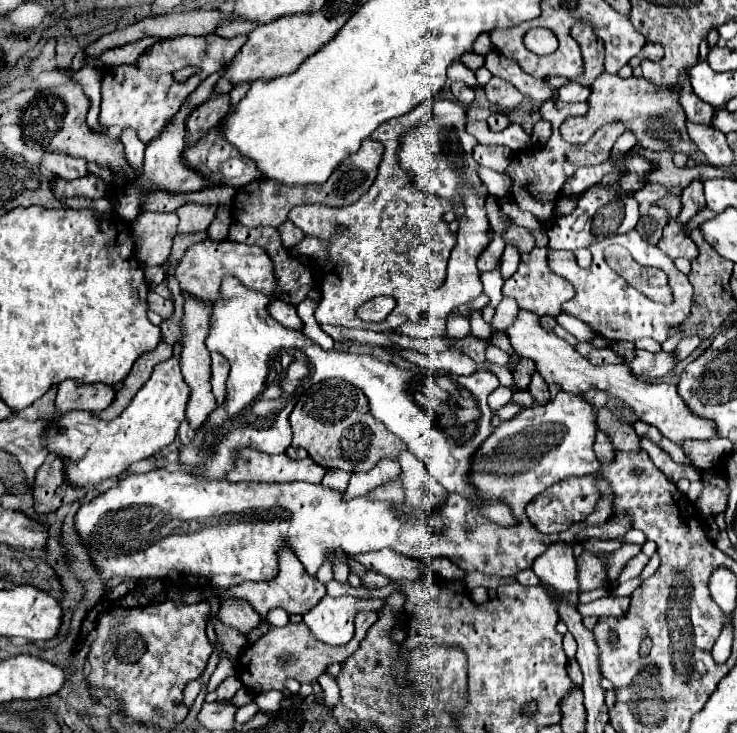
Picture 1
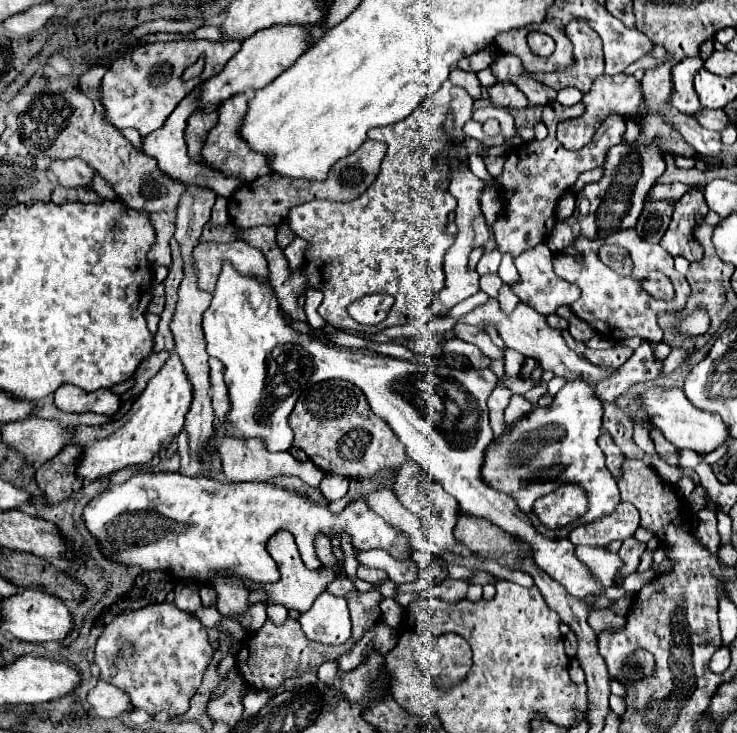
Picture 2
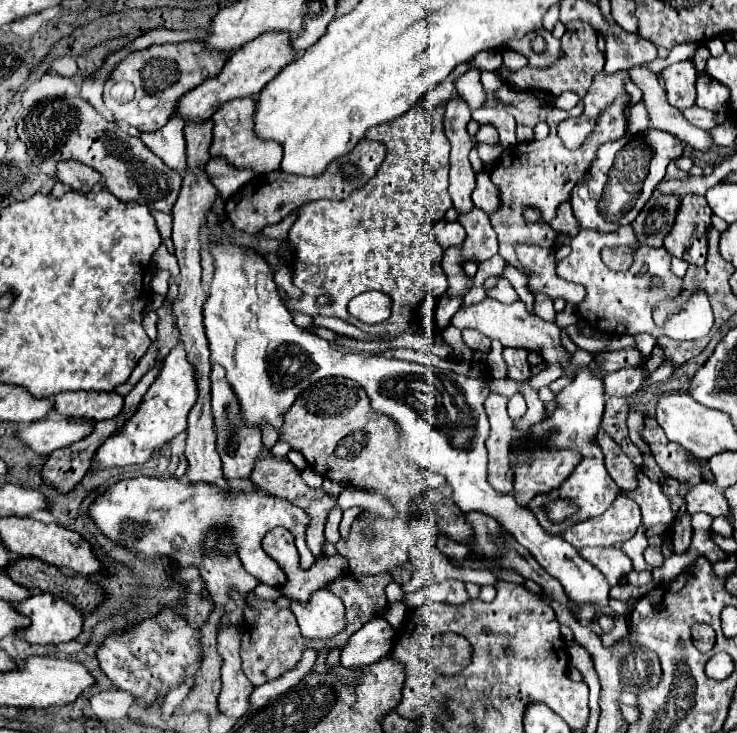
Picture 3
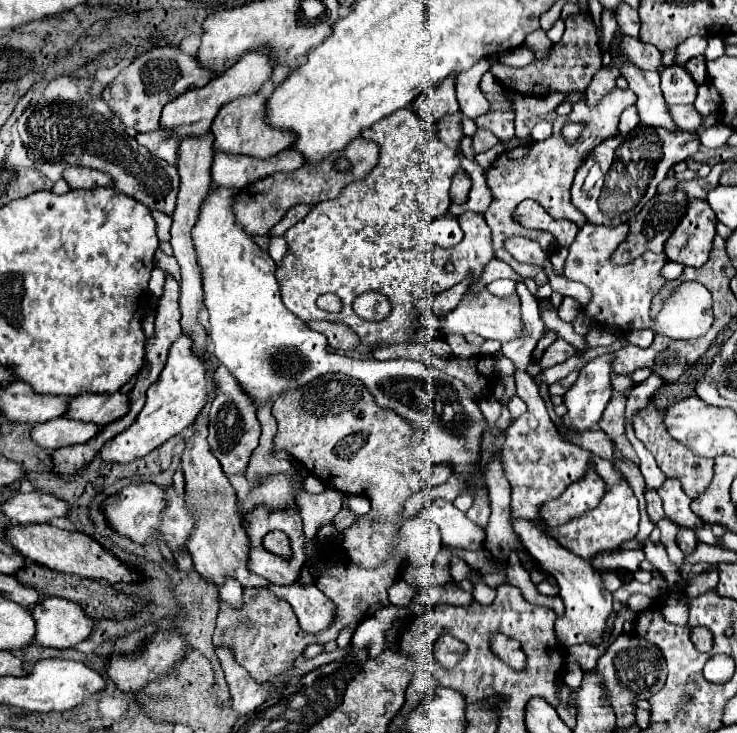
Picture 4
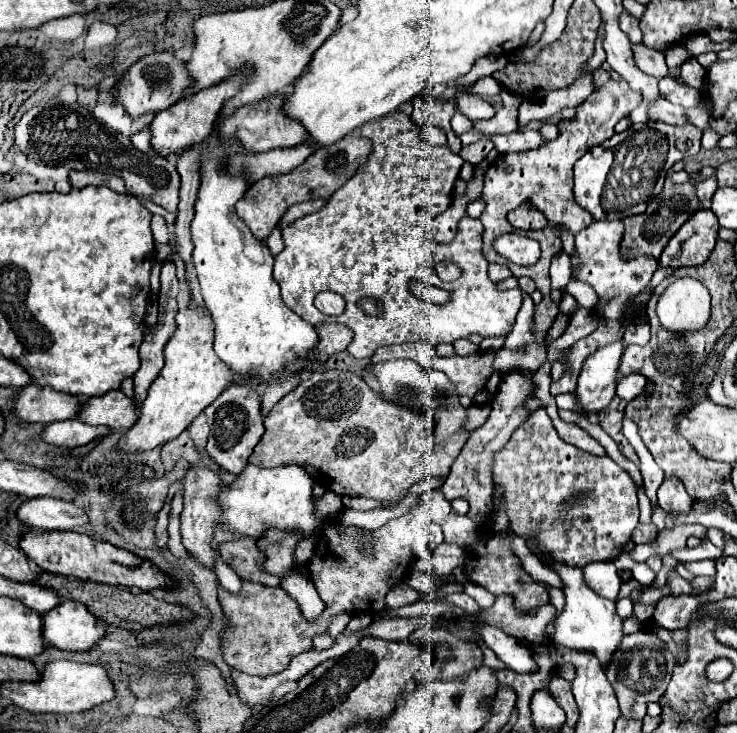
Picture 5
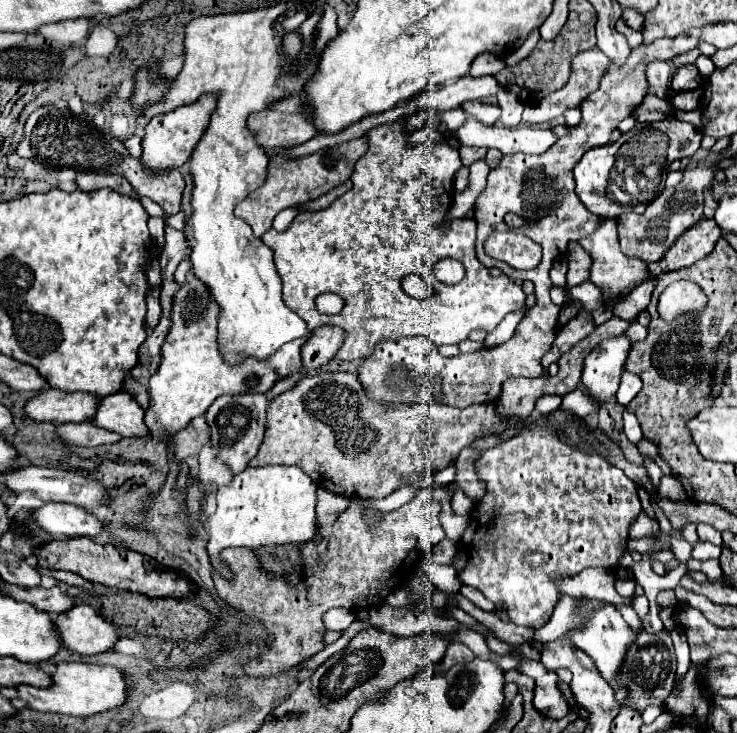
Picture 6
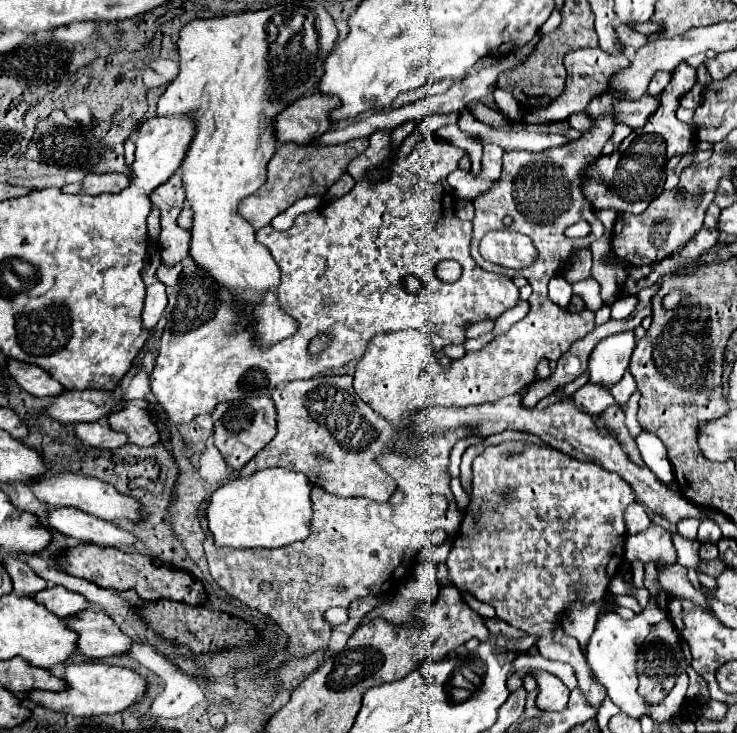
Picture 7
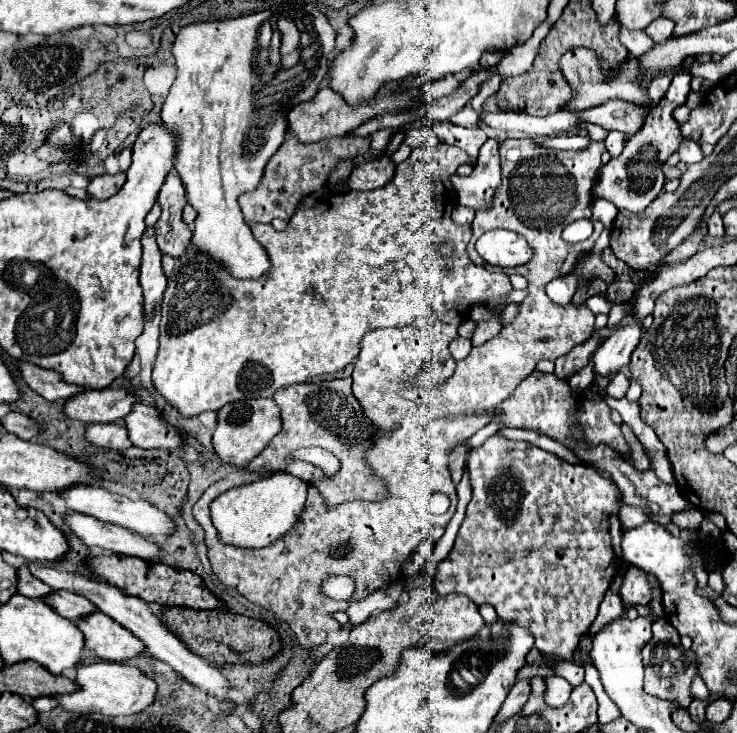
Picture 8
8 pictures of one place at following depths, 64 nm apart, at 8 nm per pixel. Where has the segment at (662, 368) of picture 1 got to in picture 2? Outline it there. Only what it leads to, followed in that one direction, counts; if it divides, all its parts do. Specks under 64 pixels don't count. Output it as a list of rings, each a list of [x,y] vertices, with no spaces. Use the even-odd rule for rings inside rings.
[[[642,342],[626,364],[596,384],[596,394],[602,402],[612,402],[614,398],[626,394],[634,384],[656,380],[660,376],[660,368],[662,362],[656,362],[652,358],[650,342]]]

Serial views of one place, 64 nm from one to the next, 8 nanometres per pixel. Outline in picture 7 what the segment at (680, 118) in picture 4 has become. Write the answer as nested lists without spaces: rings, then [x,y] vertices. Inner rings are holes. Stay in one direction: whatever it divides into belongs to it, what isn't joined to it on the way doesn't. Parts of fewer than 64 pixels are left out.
[[[646,94],[640,100],[618,100],[612,108],[612,118],[616,124],[626,124],[632,130],[642,128],[648,120],[648,116],[658,108],[658,98]]]

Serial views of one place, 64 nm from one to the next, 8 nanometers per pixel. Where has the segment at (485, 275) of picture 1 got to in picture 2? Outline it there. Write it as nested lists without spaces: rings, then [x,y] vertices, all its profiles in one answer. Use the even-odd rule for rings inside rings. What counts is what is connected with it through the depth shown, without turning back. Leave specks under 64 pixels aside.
[[[486,274],[480,278],[480,290],[484,290],[488,296],[496,298],[498,296],[498,290],[502,286],[502,280],[496,276],[496,274]]]

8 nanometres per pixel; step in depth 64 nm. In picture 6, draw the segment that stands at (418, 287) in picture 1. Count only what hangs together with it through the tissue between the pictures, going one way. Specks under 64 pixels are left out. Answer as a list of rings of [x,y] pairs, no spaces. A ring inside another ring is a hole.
[[[404,120],[376,126],[368,132],[370,148],[362,160],[354,166],[352,172],[352,190],[334,200],[326,210],[314,212],[306,210],[296,216],[292,226],[284,232],[270,228],[262,242],[272,248],[274,264],[282,278],[282,300],[296,312],[308,326],[312,334],[318,326],[338,326],[346,332],[342,346],[334,354],[336,360],[358,360],[372,354],[374,346],[384,338],[402,338],[402,336],[428,336],[432,346],[442,344],[460,344],[468,338],[472,330],[486,328],[492,332],[498,322],[514,310],[524,306],[524,292],[508,276],[494,278],[486,266],[474,256],[476,232],[468,232],[468,220],[450,218],[448,210],[452,204],[452,176],[462,166],[456,148],[450,148],[446,141],[438,144],[418,144],[408,146],[408,134],[404,132]],[[442,258],[456,258],[464,264],[466,276],[462,282],[448,286],[438,282],[434,276],[434,264]],[[408,274],[418,274],[430,286],[430,296],[424,300],[410,298],[402,290],[402,278]],[[332,292],[344,300],[344,308],[330,316],[316,310],[316,296]]]

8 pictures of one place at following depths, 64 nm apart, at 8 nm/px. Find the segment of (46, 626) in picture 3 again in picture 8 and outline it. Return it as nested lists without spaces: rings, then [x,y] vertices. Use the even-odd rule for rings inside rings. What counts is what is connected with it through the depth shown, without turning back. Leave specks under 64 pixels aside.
[[[94,612],[86,618],[80,618],[78,628],[86,638],[86,648],[96,652],[98,658],[108,662],[124,662],[134,656],[140,656],[146,646],[132,632],[122,628],[116,620],[108,618],[102,612]]]

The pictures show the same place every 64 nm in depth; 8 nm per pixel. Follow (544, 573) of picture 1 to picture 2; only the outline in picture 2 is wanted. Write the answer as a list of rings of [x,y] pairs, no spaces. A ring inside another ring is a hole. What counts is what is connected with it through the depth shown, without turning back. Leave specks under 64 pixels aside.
[[[230,262],[222,264],[222,272],[218,276],[216,288],[212,292],[212,302],[204,312],[204,334],[208,344],[208,354],[218,358],[224,364],[224,380],[230,390],[232,410],[226,426],[216,424],[218,432],[214,436],[214,446],[220,444],[224,434],[252,438],[258,436],[266,442],[270,452],[286,452],[292,446],[292,430],[288,426],[288,416],[298,400],[300,388],[312,386],[330,378],[344,378],[356,384],[368,398],[368,404],[376,416],[388,422],[398,440],[406,448],[406,456],[418,462],[428,474],[436,476],[442,488],[452,494],[460,502],[460,510],[464,514],[480,516],[518,540],[526,540],[530,548],[534,548],[534,562],[540,570],[544,570],[550,578],[560,582],[568,594],[576,598],[600,596],[604,594],[604,586],[594,578],[590,568],[576,558],[574,544],[568,538],[548,540],[540,532],[534,530],[528,514],[524,514],[516,500],[510,494],[498,492],[490,488],[482,480],[482,464],[486,456],[486,448],[492,442],[492,430],[488,426],[488,408],[486,398],[496,386],[496,376],[492,370],[452,370],[452,380],[458,388],[464,390],[468,402],[464,402],[468,414],[458,408],[452,412],[452,428],[450,426],[432,426],[414,404],[414,396],[410,394],[410,362],[398,360],[382,354],[364,354],[352,350],[338,350],[314,336],[300,334],[282,314],[278,298],[270,288],[266,278],[244,276],[232,268]],[[278,386],[286,386],[286,394],[274,394]]]

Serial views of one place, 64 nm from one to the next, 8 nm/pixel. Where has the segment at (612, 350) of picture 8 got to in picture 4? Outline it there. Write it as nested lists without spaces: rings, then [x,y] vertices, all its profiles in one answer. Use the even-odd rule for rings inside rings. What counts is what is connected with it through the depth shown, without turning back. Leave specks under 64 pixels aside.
[[[614,352],[592,358],[582,370],[576,384],[564,394],[568,414],[562,418],[566,428],[590,430],[602,416],[608,400],[612,398],[610,376],[612,376]]]

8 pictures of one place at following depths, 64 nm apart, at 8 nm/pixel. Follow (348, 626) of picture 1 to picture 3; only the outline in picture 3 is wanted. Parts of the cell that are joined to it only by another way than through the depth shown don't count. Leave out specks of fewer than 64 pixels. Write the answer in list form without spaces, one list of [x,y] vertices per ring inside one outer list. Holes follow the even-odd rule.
[[[324,588],[314,592],[307,604],[291,602],[290,606],[306,638],[332,638],[346,628],[342,600]],[[394,602],[394,604],[388,606],[388,610],[386,610],[386,620],[390,622],[390,625],[395,628],[395,630],[402,628],[403,631],[403,625],[405,625],[406,619],[406,606],[404,606],[402,602]]]

